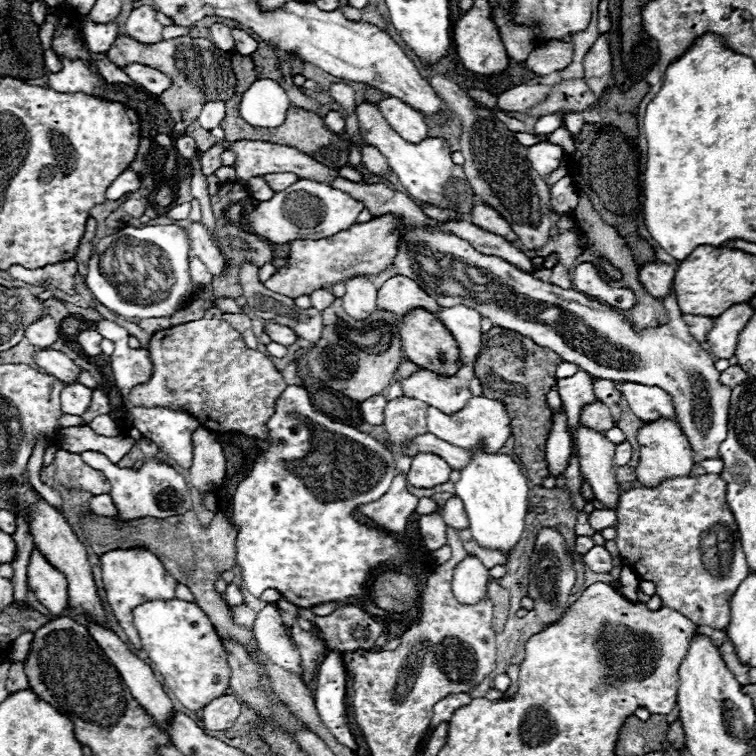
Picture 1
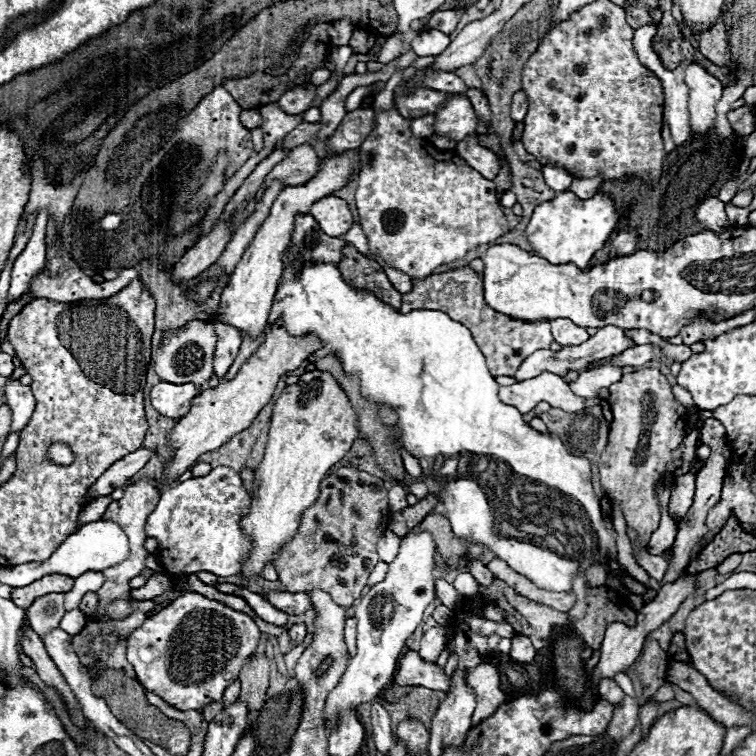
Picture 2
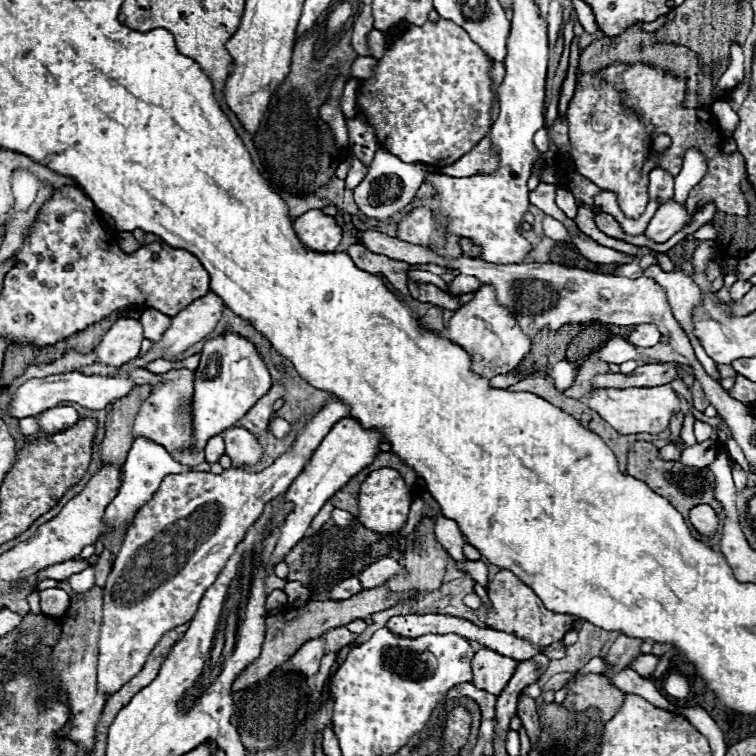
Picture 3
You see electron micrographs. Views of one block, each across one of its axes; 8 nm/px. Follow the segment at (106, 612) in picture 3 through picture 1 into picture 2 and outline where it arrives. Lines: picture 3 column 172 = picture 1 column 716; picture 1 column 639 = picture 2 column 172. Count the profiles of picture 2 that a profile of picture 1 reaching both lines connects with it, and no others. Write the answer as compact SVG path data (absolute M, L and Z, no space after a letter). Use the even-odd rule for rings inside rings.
M226 466L212 468L206 476L190 478L164 490L148 518L146 532L160 542L156 556L166 574L176 578L196 572L210 572L214 576L240 574L254 548L254 542L240 526L240 520L250 514L250 502L238 472Z

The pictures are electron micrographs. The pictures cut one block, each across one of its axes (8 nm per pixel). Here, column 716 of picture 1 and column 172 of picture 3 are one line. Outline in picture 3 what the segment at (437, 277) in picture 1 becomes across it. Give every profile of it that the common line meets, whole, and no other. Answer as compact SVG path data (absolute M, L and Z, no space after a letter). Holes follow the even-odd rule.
M180 368L180 370L172 370L168 374L162 374L164 376L164 384L156 386L150 394L150 398L142 404L138 416L136 416L136 422L134 422L134 438L146 438L146 440L152 440L156 444L162 444L176 462L184 464L184 466L190 466L190 468L196 468L198 464L204 462L204 454L198 452L198 454L188 454L188 452L180 452L182 448L190 446L192 442L192 424L190 424L190 404L192 404L192 378L194 378L194 372L188 370L188 368Z

